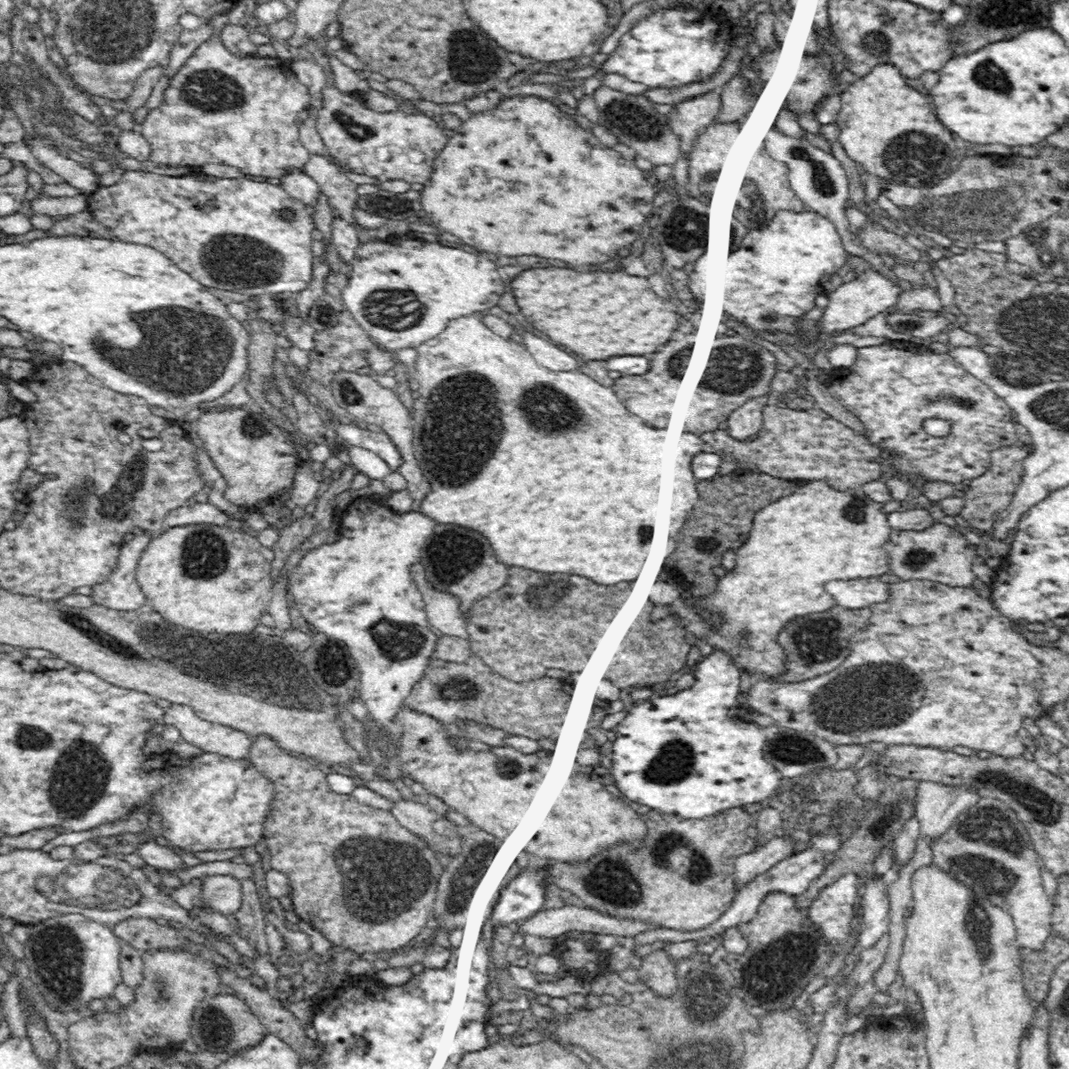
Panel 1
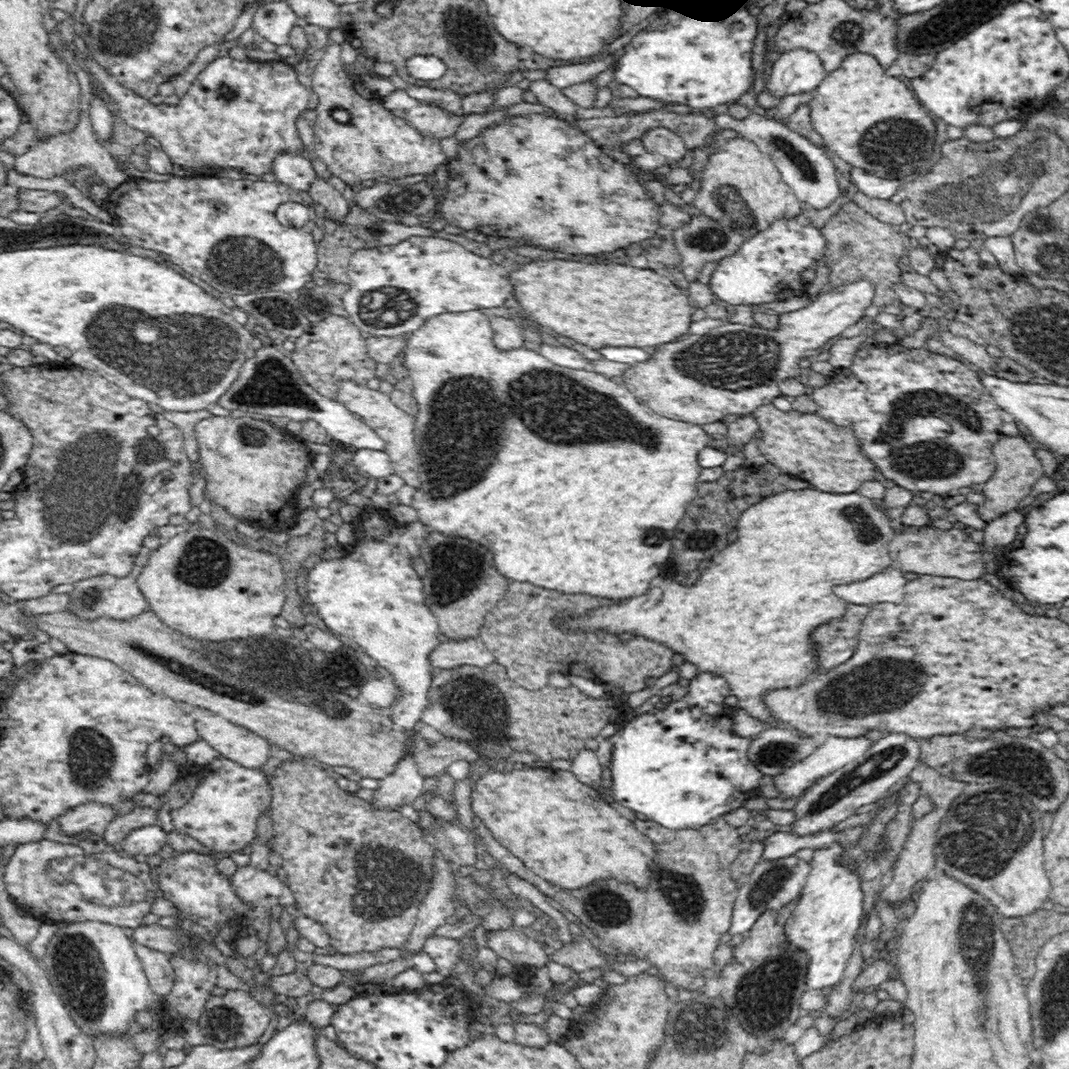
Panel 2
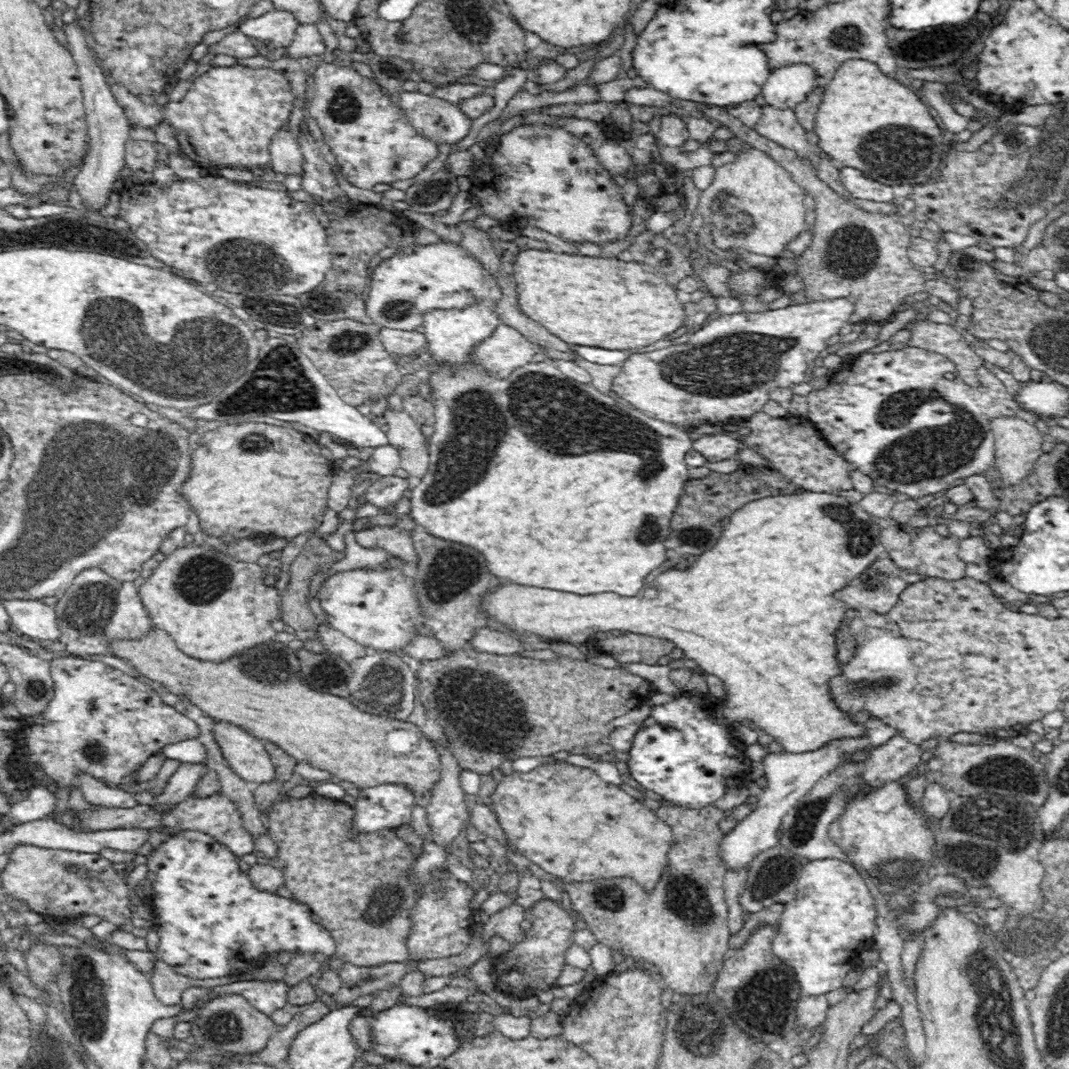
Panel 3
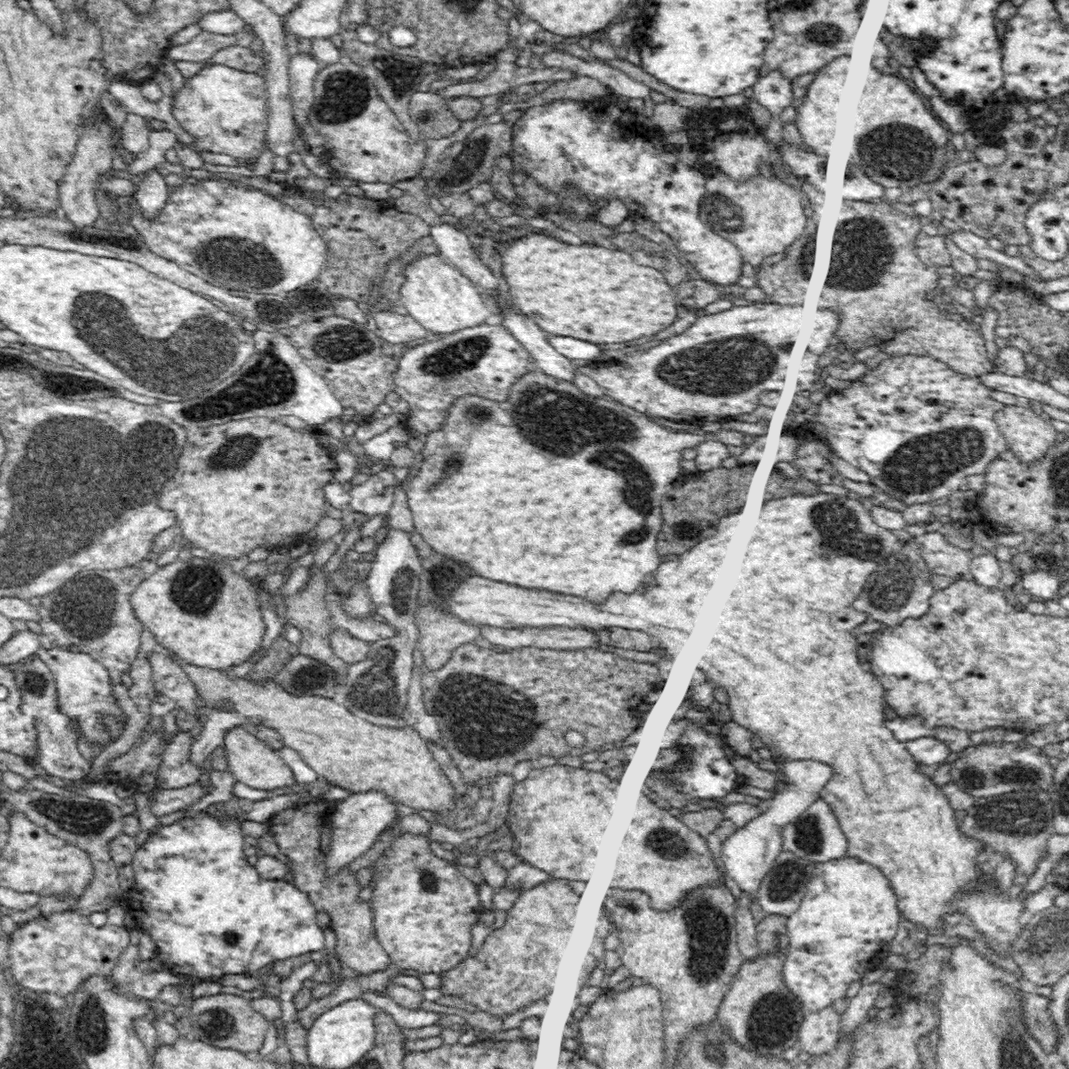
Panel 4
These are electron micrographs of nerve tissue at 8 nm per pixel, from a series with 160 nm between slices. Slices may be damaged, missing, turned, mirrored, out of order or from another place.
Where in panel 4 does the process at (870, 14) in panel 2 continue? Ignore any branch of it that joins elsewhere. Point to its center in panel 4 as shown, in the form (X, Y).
(810, 33)

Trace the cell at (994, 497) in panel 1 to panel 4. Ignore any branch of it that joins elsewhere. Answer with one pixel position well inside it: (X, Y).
(1028, 437)

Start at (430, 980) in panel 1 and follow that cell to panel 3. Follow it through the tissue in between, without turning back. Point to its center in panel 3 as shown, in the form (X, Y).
(407, 1034)

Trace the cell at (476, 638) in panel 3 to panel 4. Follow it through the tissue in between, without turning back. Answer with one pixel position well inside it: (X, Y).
(547, 638)

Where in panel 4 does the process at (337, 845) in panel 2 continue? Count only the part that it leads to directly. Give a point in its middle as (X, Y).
(303, 832)

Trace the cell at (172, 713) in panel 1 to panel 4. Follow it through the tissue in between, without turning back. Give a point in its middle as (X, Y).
(252, 761)

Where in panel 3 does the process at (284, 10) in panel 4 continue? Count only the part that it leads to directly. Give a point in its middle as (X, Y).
(305, 5)

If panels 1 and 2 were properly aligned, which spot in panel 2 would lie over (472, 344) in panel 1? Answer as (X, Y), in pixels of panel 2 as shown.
(468, 342)

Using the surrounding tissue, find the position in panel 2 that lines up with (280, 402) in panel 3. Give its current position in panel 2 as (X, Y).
(273, 401)

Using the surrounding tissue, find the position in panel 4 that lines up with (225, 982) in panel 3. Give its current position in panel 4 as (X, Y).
(217, 980)

